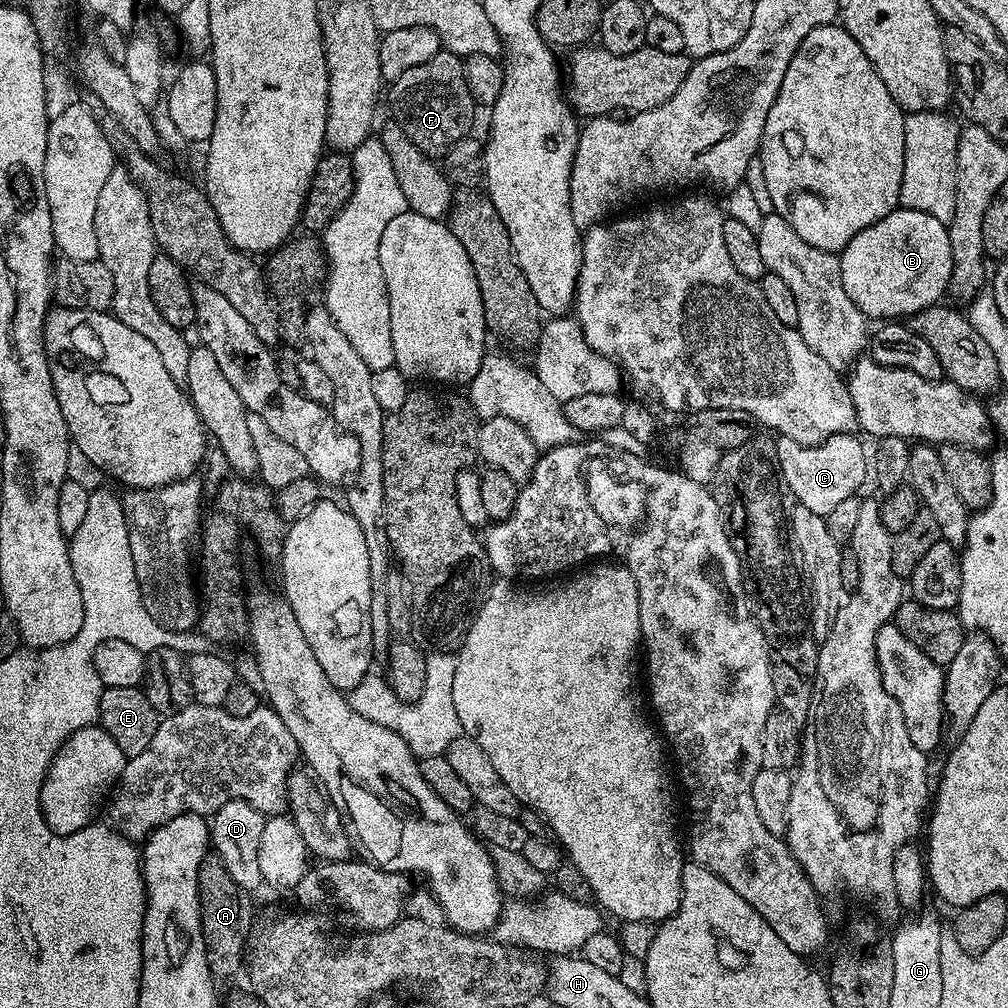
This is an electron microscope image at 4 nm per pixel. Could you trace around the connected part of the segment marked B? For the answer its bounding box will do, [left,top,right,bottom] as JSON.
[839,206,952,322]

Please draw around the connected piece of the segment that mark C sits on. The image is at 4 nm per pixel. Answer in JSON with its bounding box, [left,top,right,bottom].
[776,432,870,517]

